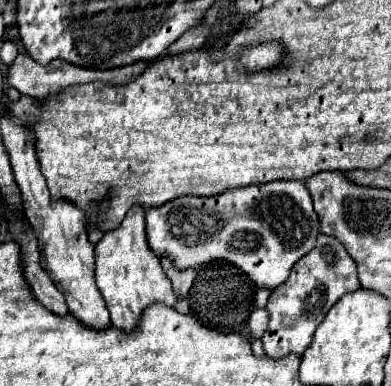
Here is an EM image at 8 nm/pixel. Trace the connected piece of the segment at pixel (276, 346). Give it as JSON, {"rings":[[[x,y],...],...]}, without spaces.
{"rings":[[[319,234],[313,250],[307,252],[301,260],[297,260],[285,284],[281,284],[281,288],[275,288],[269,296],[267,302],[269,326],[261,338],[267,356],[271,358],[283,358],[287,354],[301,356],[311,346],[313,334],[327,316],[327,312],[331,310],[331,306],[343,294],[353,292],[357,288],[359,280],[353,258],[345,252],[337,238]]]}

